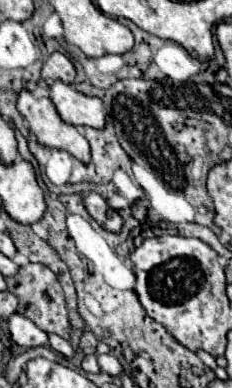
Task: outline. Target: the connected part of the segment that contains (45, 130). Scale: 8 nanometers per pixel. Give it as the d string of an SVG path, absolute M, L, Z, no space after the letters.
M21 91L17 99L17 109L27 119L31 133L41 145L67 151L85 165L91 161L87 139L77 131L77 127L67 125L59 117L49 97L37 99L29 91Z

